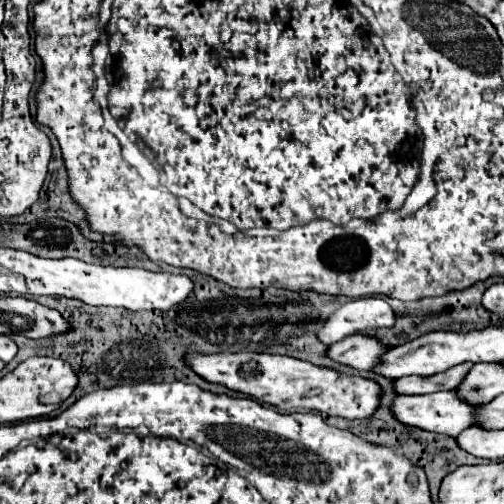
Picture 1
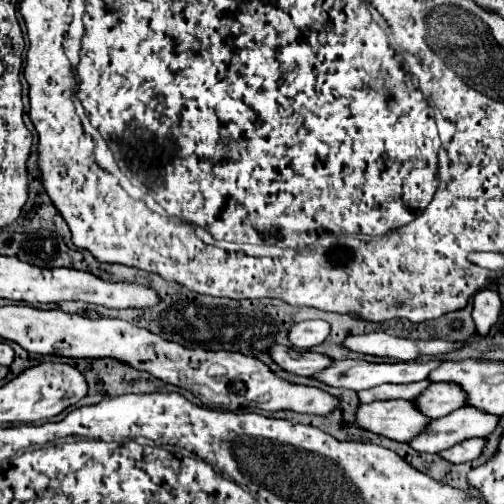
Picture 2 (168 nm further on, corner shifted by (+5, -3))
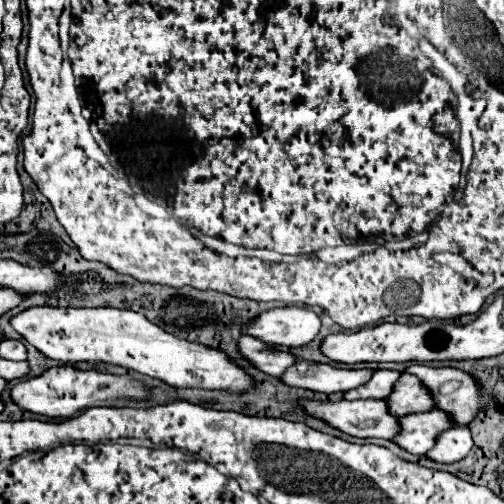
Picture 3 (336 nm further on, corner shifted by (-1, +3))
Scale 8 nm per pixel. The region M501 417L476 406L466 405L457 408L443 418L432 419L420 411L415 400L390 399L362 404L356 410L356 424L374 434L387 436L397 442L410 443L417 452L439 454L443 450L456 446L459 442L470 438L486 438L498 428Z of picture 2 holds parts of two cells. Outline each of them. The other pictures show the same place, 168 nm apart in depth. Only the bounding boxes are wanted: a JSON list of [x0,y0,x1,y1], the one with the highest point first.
[[355,399,433,443],[409,405,500,454]]

